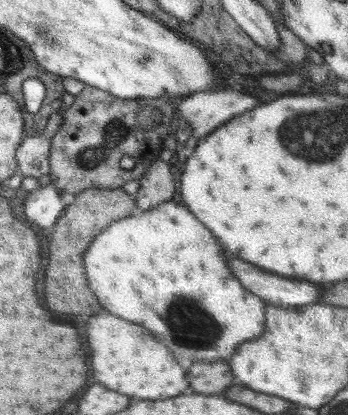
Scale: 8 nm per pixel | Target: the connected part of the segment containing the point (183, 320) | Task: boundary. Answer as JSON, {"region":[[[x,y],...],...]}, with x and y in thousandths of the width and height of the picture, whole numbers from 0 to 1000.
{"region":[[[494,482],[454,492],[422,508],[388,511],[307,545],[247,598],[236,617],[253,692],[276,708],[282,728],[322,757],[356,771],[414,783],[454,810],[466,829],[529,877],[655,865],[690,824],[741,814],[764,790],[770,730],[670,665],[655,641],[655,617],[626,573],[557,525],[523,487]]]}

